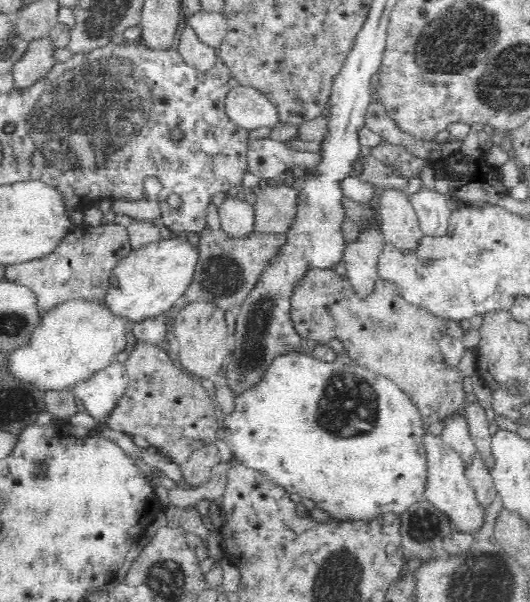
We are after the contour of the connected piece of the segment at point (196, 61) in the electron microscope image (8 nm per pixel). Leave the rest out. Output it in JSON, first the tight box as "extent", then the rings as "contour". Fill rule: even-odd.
{"extent":[178,26,220,71],"contour":[[[191,26],[184,27],[179,37],[178,51],[189,67],[209,71],[220,61],[219,50],[203,43]]]}

